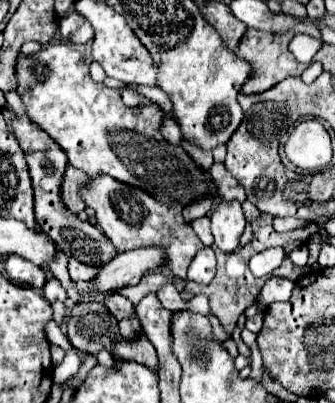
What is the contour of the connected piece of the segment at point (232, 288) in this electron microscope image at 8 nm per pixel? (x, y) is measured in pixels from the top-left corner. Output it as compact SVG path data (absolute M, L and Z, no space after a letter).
M213 247L213 249L217 255L217 263L219 263L215 279L207 285L199 285L199 283L189 281L185 289L195 295L199 295L199 293L207 295L213 315L219 317L225 331L231 333L237 327L239 315L257 301L257 295L265 283L265 277L257 279L251 275L249 269L245 271L243 277L237 277L237 279L227 277L227 273L225 273L227 255L221 253L217 247Z

